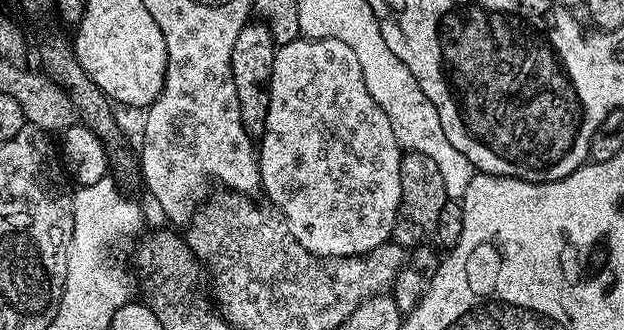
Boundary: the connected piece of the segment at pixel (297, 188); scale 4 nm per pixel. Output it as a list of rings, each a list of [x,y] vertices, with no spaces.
[[[299,36],[292,43],[284,43],[274,50],[272,63],[272,79],[268,95],[268,119],[264,123],[264,131],[260,138],[258,150],[258,170],[262,176],[261,192],[270,196],[269,204],[282,214],[290,234],[298,240],[310,256],[319,259],[337,259],[340,257],[359,257],[376,247],[387,244],[393,238],[396,215],[400,207],[400,163],[403,148],[396,135],[392,135],[392,123],[388,123],[388,115],[372,99],[366,86],[366,72],[360,67],[360,59],[356,59],[356,51],[348,47],[348,43],[340,43],[340,39],[316,39]]]

